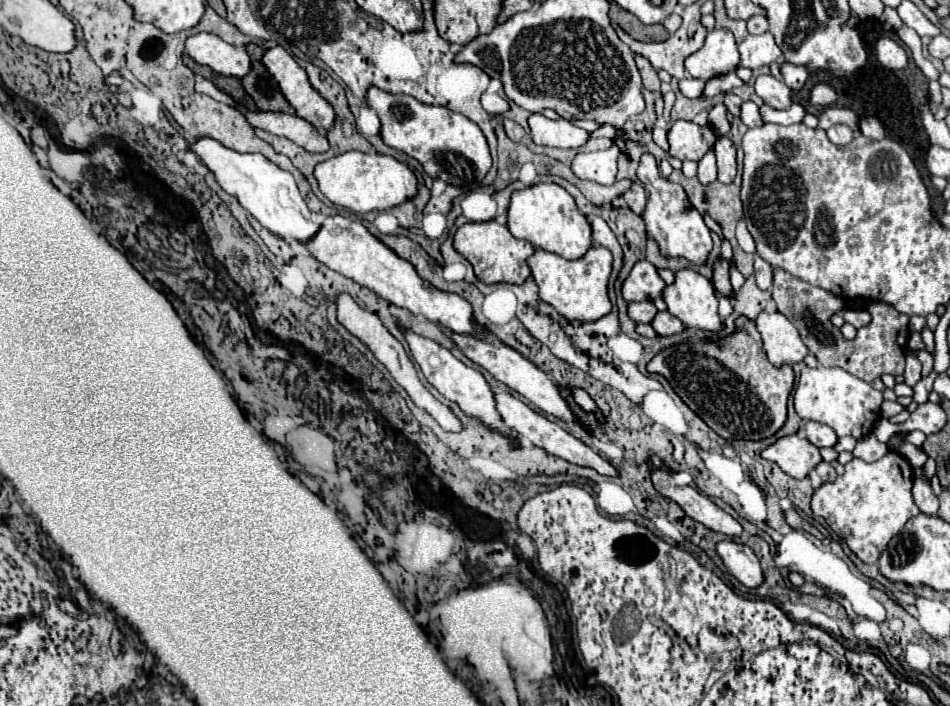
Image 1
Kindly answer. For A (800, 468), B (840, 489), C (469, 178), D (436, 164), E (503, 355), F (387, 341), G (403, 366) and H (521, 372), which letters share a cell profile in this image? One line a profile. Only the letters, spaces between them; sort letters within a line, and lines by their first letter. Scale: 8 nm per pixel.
A
B
C D
E H
F G

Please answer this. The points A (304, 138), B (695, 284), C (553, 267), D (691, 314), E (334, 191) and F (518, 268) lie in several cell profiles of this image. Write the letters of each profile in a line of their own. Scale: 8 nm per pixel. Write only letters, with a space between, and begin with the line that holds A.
A
B D
C
E
F

